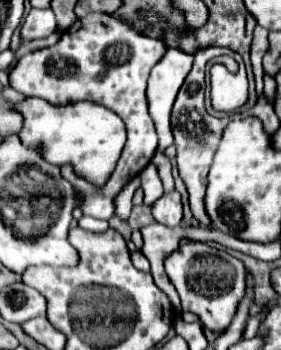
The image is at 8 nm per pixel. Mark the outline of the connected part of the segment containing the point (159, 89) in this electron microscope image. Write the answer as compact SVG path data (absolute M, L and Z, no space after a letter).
M167 48L165 58L153 66L149 84L147 84L147 100L149 100L149 114L155 122L157 136L159 137L158 149L165 152L167 146L173 144L171 134L171 106L175 102L175 96L187 78L189 70L193 66L193 54L185 54L177 48Z

